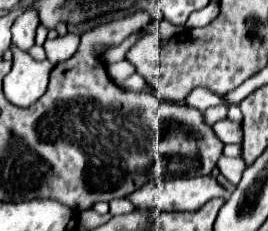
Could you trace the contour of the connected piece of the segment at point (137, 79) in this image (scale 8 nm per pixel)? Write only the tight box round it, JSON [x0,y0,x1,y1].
[120,73,146,91]

